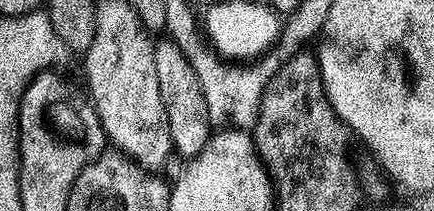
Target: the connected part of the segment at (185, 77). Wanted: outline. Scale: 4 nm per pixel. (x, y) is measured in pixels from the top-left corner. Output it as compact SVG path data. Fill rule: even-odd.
M162 40L154 47L156 60L156 77L160 79L160 100L164 100L164 112L168 112L168 132L170 144L175 155L182 160L195 158L204 148L211 136L212 127L208 116L208 104L204 104L204 88L200 88L200 80L196 80L196 72L192 72L192 64L169 40Z

